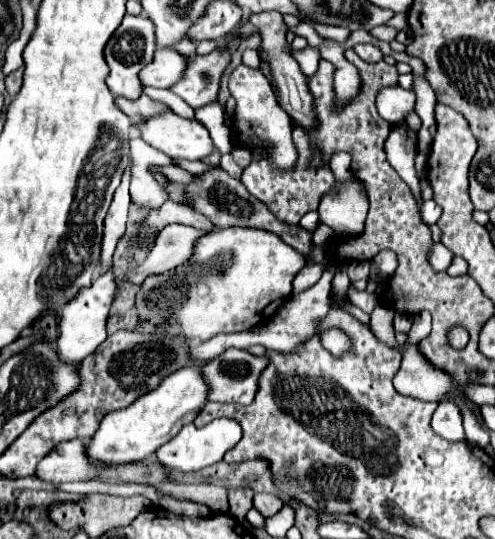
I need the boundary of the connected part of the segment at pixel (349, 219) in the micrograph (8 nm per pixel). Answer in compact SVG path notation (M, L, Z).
M338 152L332 156L330 170L332 170L336 182L320 200L320 206L318 206L320 222L330 226L334 232L348 232L348 234L356 236L364 230L364 222L366 222L366 214L368 214L368 196L362 190L362 186L354 180L354 176L350 172L350 156L346 152Z

